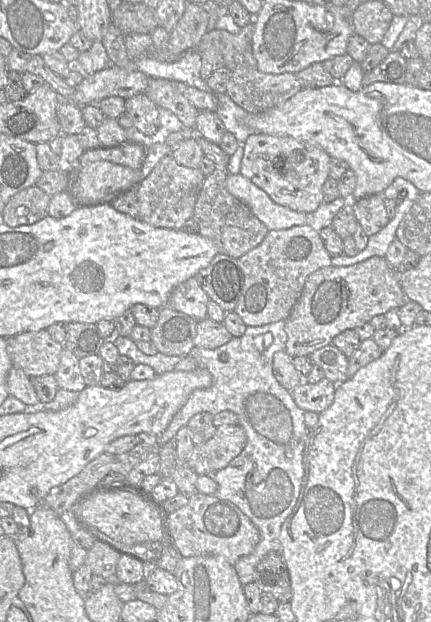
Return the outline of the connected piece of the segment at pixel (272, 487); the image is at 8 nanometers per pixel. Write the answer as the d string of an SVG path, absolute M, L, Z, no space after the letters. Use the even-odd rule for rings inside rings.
M279 320L261 326L247 326L241 337L233 337L226 344L215 349L193 347L189 356L193 357L197 366L207 369L212 375L212 385L206 389L194 390L185 405L175 414L167 428L158 436L160 446L176 436L177 431L186 426L188 421L197 413L208 412L212 415L221 411L234 412L238 424L245 430L247 441L241 453L223 469L213 474L218 488L213 496L230 501L236 505L257 527L260 541L254 551L241 557L234 565L242 586L254 581L254 572L260 560L269 552L281 552L280 531L285 519L293 510L301 488L304 476L303 456L310 430L305 424L304 413L295 403L292 393L276 380L273 370L273 355L285 350L288 336L285 331L285 320ZM228 354L227 361L221 361L220 355Z

